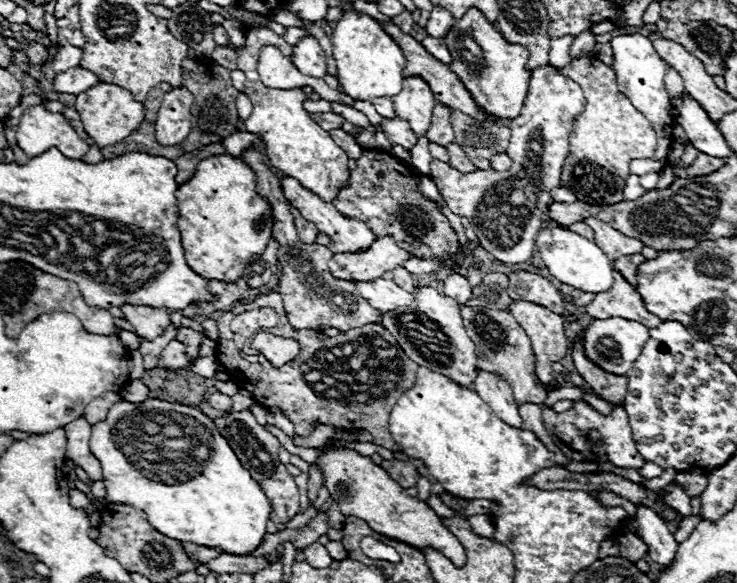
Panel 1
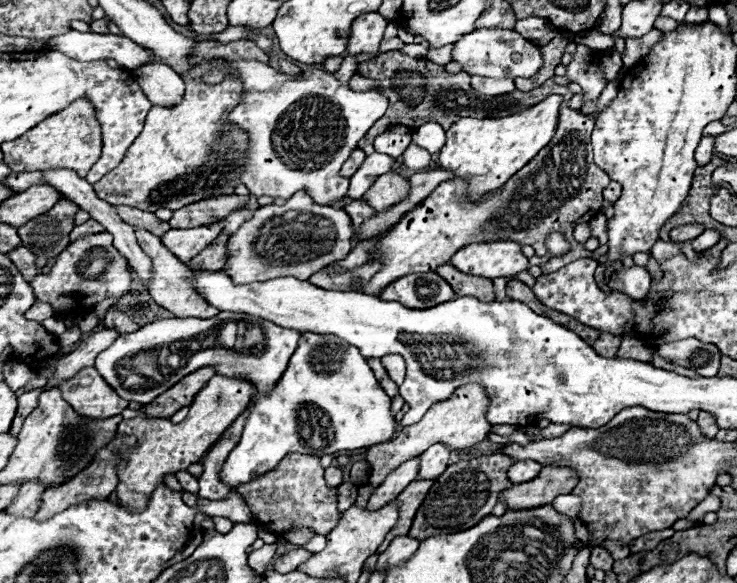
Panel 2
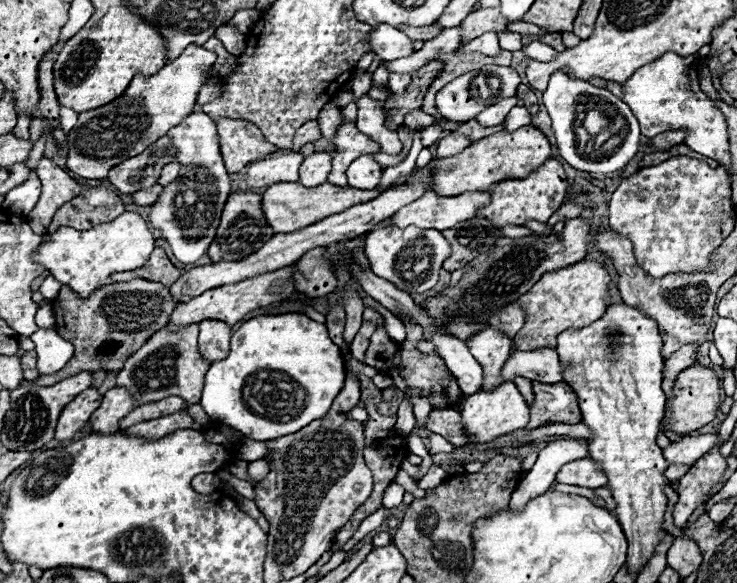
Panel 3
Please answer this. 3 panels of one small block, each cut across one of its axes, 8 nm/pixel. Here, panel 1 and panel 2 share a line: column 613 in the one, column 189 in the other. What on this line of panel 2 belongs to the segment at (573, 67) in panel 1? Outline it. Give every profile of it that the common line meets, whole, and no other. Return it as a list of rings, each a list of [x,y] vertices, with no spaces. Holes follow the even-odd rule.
[[[216,58],[214,62],[202,62],[194,70],[188,70],[182,76],[186,92],[180,104],[152,106],[144,130],[128,148],[120,166],[94,184],[98,198],[116,206],[156,212],[158,208],[178,210],[192,202],[234,194],[234,186],[246,168],[250,140],[246,130],[228,122],[228,114],[242,98],[240,78],[232,72],[224,82],[212,86],[202,80],[208,70],[218,66],[226,66],[226,60]]]

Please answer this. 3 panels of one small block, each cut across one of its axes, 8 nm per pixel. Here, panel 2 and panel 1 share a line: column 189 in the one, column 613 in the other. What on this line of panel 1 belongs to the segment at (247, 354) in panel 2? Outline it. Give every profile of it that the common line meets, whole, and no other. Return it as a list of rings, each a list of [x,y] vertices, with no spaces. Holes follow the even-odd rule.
[[[606,318],[606,320],[594,320],[586,332],[584,332],[584,352],[590,362],[600,366],[602,370],[608,370],[616,376],[626,376],[632,368],[632,362],[640,356],[646,340],[650,338],[648,328],[634,320],[624,318]]]

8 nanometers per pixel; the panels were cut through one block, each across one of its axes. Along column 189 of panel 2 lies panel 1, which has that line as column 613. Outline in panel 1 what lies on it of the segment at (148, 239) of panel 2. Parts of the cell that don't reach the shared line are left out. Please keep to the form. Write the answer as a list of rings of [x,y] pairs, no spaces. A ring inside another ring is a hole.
[[[614,270],[612,276],[612,290],[596,294],[596,298],[586,306],[588,314],[594,318],[628,318],[648,328],[656,328],[662,320],[644,308],[642,296],[636,292],[636,288],[628,284],[618,270]]]

